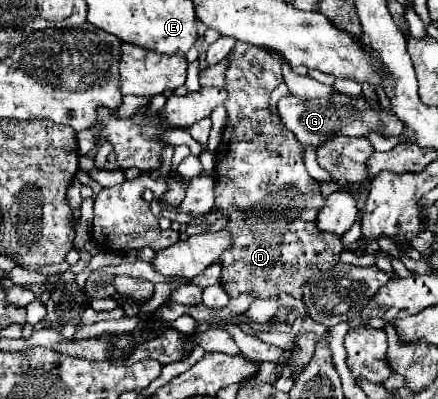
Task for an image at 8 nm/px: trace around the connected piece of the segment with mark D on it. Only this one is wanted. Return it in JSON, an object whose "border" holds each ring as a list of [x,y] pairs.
{"border":[[[237,41],[233,51],[227,55],[227,61],[225,87],[231,89],[231,97],[225,105],[229,119],[215,151],[215,213],[197,223],[213,223],[221,217],[229,219],[227,231],[231,233],[233,243],[221,256],[221,285],[231,297],[253,291],[257,293],[257,299],[271,299],[281,291],[287,291],[295,299],[301,299],[301,289],[313,275],[329,271],[339,263],[343,251],[341,237],[317,229],[317,213],[323,209],[325,197],[319,191],[319,183],[311,179],[305,169],[303,145],[291,137],[289,129],[269,109],[269,93],[283,83],[279,57],[271,57],[265,47],[243,45]]]}

